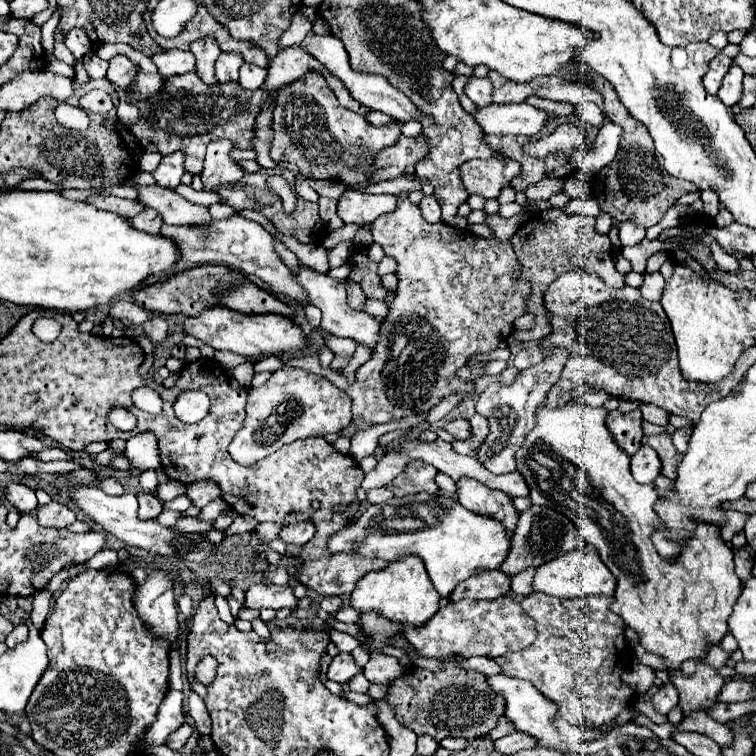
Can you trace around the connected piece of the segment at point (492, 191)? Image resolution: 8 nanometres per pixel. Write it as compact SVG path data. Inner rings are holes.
M471 159L465 161L461 167L461 179L465 189L473 195L481 195L485 199L497 197L499 191L519 175L521 167L513 159Z

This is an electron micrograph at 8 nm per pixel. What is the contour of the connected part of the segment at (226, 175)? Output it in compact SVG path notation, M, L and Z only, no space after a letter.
M227 139L209 143L207 157L205 157L203 171L201 171L201 181L207 191L211 191L213 187L217 187L221 183L235 183L243 177L245 171L229 155L233 149L235 149L233 141L229 143Z

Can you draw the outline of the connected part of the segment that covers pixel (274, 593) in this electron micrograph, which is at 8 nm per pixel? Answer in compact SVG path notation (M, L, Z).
M257 583L257 585L251 585L245 593L245 607L249 609L271 607L275 611L281 611L281 609L295 609L297 603L299 599L293 595L291 585Z

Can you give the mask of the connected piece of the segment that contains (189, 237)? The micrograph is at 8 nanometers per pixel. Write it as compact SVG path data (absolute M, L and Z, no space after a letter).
M233 215L223 221L215 221L209 227L189 227L163 224L163 235L175 235L177 245L181 247L183 261L195 261L195 263L215 263L225 265L229 269L237 269L245 275L257 275L265 283L269 283L277 293L285 293L299 301L301 305L307 305L305 291L291 279L291 273L287 265L279 259L279 255L273 249L273 235L265 231L259 223L243 219L241 215Z

